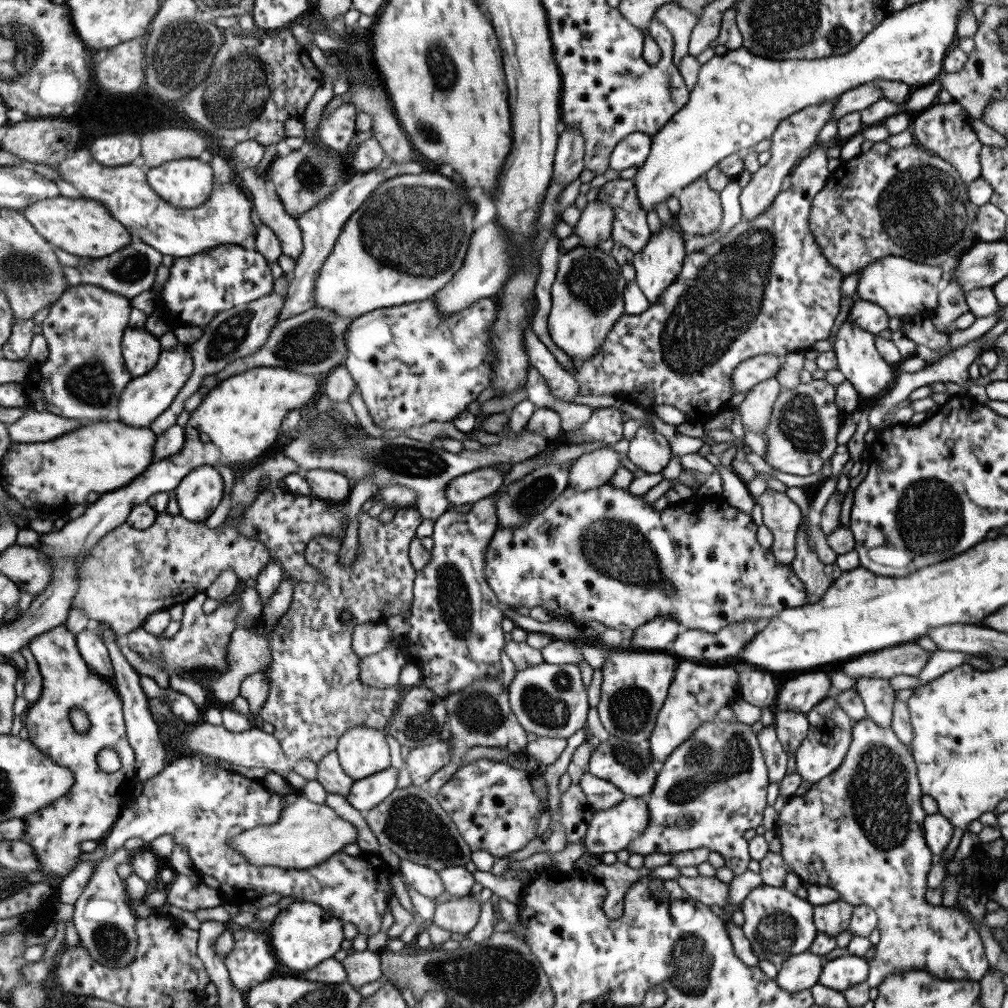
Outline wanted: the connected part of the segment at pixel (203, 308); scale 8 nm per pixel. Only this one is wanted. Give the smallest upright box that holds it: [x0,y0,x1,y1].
[155,244,273,329]

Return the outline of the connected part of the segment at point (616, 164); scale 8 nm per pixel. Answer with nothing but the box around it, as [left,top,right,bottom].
[608,132,651,170]

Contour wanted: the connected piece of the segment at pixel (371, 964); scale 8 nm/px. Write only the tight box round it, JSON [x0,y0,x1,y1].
[341,949,381,988]

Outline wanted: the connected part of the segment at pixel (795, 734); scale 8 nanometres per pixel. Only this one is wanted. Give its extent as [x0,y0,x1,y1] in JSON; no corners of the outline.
[772,711,808,756]

